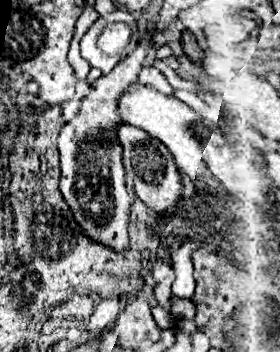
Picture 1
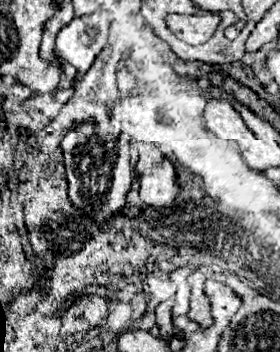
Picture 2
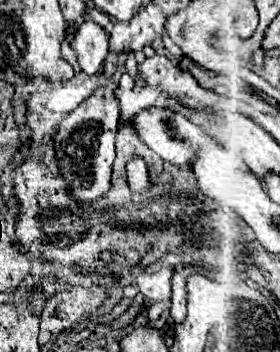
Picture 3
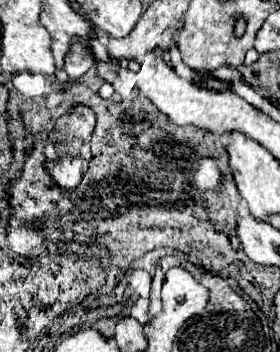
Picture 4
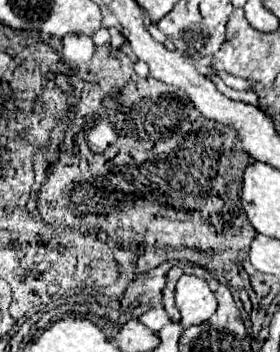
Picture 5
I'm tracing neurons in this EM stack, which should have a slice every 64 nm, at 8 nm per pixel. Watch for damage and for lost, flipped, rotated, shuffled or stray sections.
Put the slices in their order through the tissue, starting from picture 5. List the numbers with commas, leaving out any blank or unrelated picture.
5, 4, 3, 2, 1

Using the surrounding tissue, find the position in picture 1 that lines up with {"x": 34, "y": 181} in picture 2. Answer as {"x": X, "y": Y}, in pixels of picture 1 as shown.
{"x": 33, "y": 169}

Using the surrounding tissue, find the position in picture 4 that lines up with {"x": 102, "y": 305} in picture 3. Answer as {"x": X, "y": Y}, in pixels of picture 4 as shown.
{"x": 90, "y": 296}

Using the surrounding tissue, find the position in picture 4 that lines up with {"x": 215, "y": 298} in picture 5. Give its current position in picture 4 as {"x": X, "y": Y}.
{"x": 211, "y": 287}

